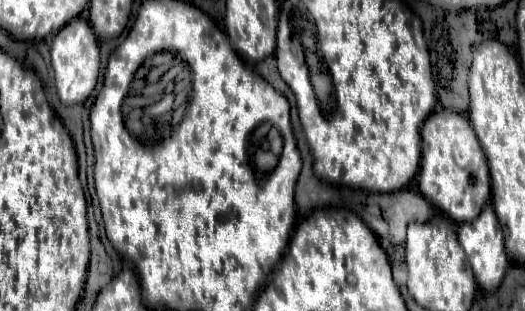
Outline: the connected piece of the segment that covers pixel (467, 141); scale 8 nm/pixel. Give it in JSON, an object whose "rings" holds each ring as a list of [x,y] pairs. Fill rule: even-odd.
{"rings":[[[452,111],[432,113],[422,127],[422,165],[418,189],[422,197],[456,223],[472,221],[490,201],[490,173],[486,155],[470,121]]]}

